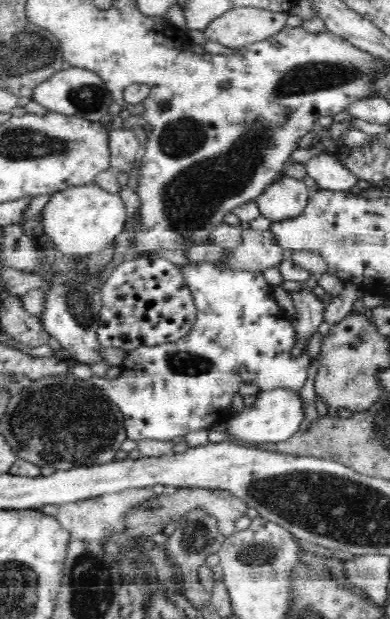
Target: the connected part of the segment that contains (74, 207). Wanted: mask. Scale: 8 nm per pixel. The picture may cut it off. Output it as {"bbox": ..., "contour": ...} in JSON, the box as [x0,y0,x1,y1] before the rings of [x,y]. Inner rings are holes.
{"bbox":[39,183,127,259],"contour":[[[90,183],[55,192],[40,212],[39,221],[44,230],[43,238],[52,242],[56,251],[86,259],[90,254],[113,248],[127,219],[119,193],[108,192],[98,184]]]}

